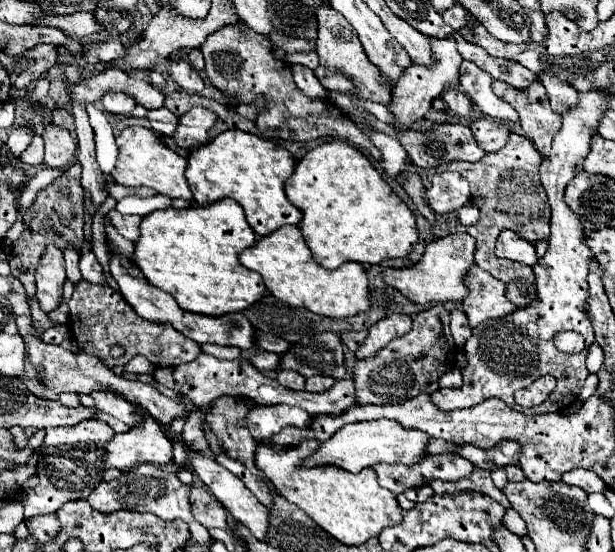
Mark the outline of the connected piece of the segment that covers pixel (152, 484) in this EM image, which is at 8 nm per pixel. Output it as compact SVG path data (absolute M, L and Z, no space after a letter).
M140 465L140 467L130 469L130 483L126 477L120 477L112 483L102 481L88 495L88 503L100 513L112 513L114 509L134 509L138 513L150 511L158 515L162 521L182 519L186 523L192 523L196 519L192 517L188 495L190 495L190 485L184 485L170 469L164 469L158 465Z

